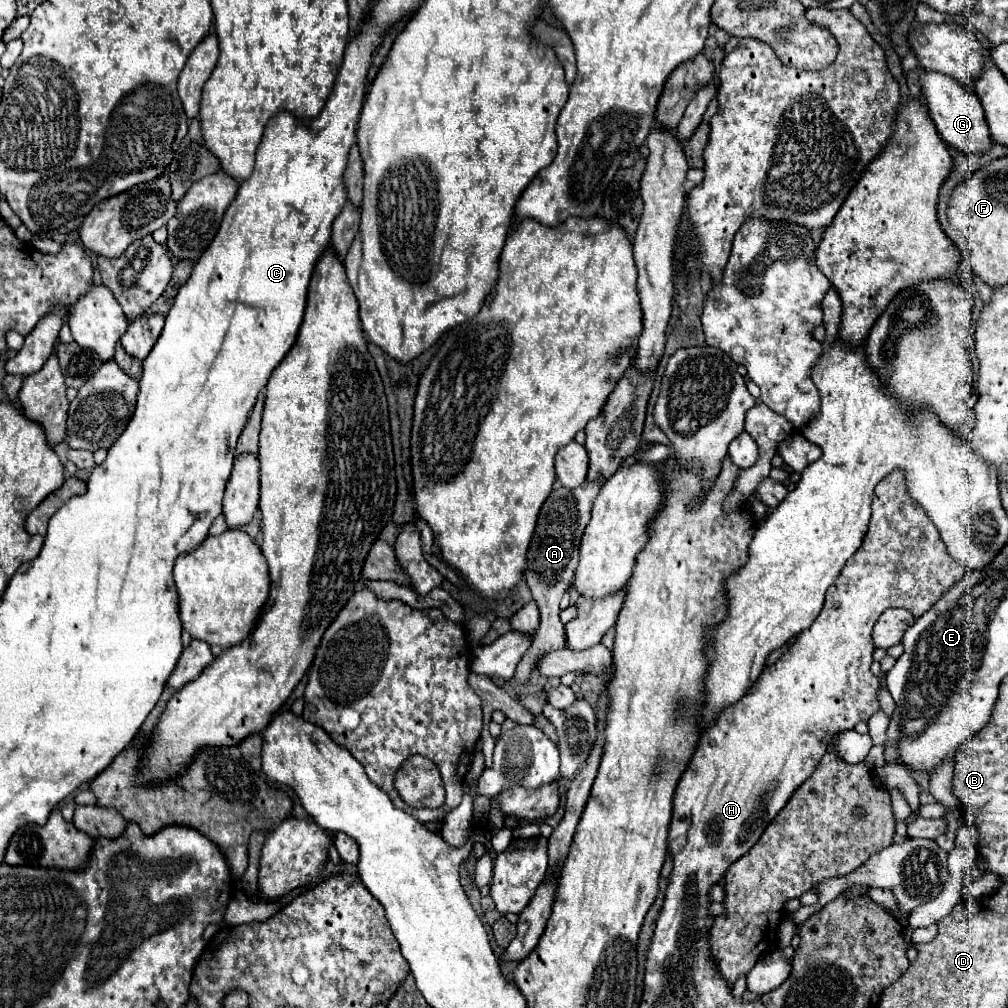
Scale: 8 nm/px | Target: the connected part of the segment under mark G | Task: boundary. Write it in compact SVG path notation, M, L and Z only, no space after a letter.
M924 72L920 76L920 84L922 84L922 94L932 114L932 120L948 146L972 156L980 156L990 150L990 144L992 144L990 130L984 118L982 104L974 94L968 94L968 90L960 86L960 82L952 80L950 76L942 76L940 72Z

